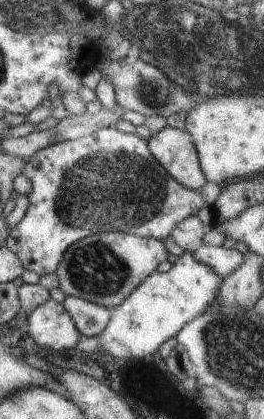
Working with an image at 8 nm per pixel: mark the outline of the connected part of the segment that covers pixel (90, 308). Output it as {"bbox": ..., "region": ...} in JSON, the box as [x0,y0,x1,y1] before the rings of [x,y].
{"bbox":[63,296,112,337],"region":[[[68,296],[63,305],[82,337],[100,336],[106,323],[110,321],[112,308],[75,296]]]}

